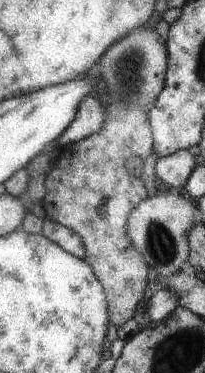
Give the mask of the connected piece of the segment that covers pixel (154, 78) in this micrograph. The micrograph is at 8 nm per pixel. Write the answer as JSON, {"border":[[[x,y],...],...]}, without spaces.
{"border":[[[150,23],[144,28],[132,31],[125,38],[122,37],[101,56],[99,74],[107,86],[104,128],[62,148],[61,153],[54,158],[44,181],[46,194],[42,204],[46,219],[73,230],[83,240],[85,246],[83,260],[91,266],[95,277],[103,286],[108,302],[109,319],[116,327],[134,318],[148,297],[148,265],[143,254],[135,248],[135,244],[127,234],[131,210],[135,210],[141,202],[147,200],[148,191],[141,178],[127,172],[125,160],[134,155],[145,160],[152,153],[154,141],[147,110],[163,90],[167,71],[165,46],[155,31],[154,23]]]}

